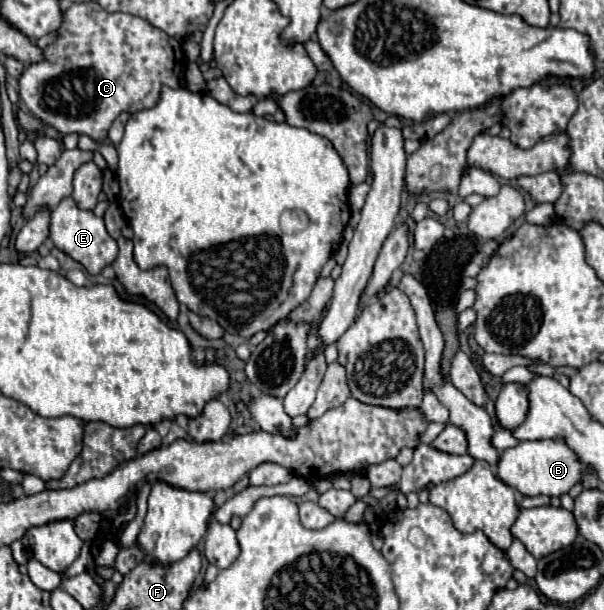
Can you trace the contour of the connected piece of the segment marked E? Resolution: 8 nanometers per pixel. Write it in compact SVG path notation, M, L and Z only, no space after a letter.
M66 197L50 211L50 239L52 243L70 255L74 261L82 263L90 275L98 275L106 265L110 265L118 255L116 241L108 235L104 219L96 217L92 211L82 211L72 197Z

